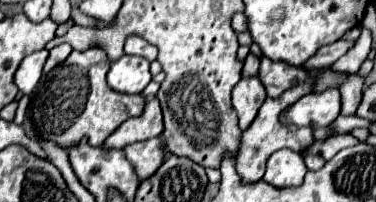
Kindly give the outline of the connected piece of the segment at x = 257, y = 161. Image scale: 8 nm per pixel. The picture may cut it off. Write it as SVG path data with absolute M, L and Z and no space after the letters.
M312 80L298 84L290 90L286 90L284 94L280 94L278 98L266 98L262 108L258 110L258 116L254 118L254 122L250 124L250 128L246 128L246 132L242 132L242 140L238 146L238 174L242 176L244 182L258 182L264 176L264 168L266 168L266 160L270 158L272 152L280 150L280 148L290 148L294 152L304 152L312 146L314 142L314 132L312 128L294 128L294 126L282 126L278 122L280 112L290 106L292 102L296 102L300 96L308 94L312 90Z

